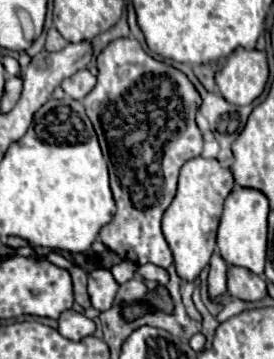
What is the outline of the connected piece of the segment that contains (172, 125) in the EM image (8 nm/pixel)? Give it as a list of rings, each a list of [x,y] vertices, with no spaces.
[[[135,38],[113,40],[97,56],[97,68],[97,86],[85,96],[83,104],[99,136],[103,156],[107,158],[111,190],[117,202],[117,212],[113,220],[101,228],[99,238],[111,252],[119,254],[123,260],[131,260],[137,266],[151,262],[155,266],[169,268],[169,264],[173,264],[173,254],[161,232],[161,216],[175,198],[181,166],[187,160],[201,156],[203,138],[195,124],[195,112],[201,106],[201,98],[183,72],[151,58]]]

